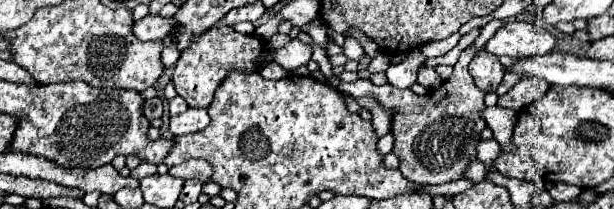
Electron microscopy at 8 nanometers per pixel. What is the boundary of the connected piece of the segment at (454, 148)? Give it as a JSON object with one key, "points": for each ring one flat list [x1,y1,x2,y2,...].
{"points":[[465,49,461,53,459,61,455,63,453,77,449,81,443,81,439,89,433,89,425,95,415,95,411,89,397,89,389,83,377,87,369,79,357,79,355,83,343,83,341,85,341,91,347,91,357,99,359,97,373,97,383,109,391,111,391,131,389,133,395,139,393,141,393,153,401,161,401,173,413,183,439,185,439,183,449,183,449,181,461,179,461,173,465,173,465,165,469,165,469,161,473,161,473,157,477,157,477,143,481,141,481,131,487,127,485,119,481,117,481,113,485,111,483,97,487,93,475,85,471,73,467,69,475,53,477,53,477,49]]}

